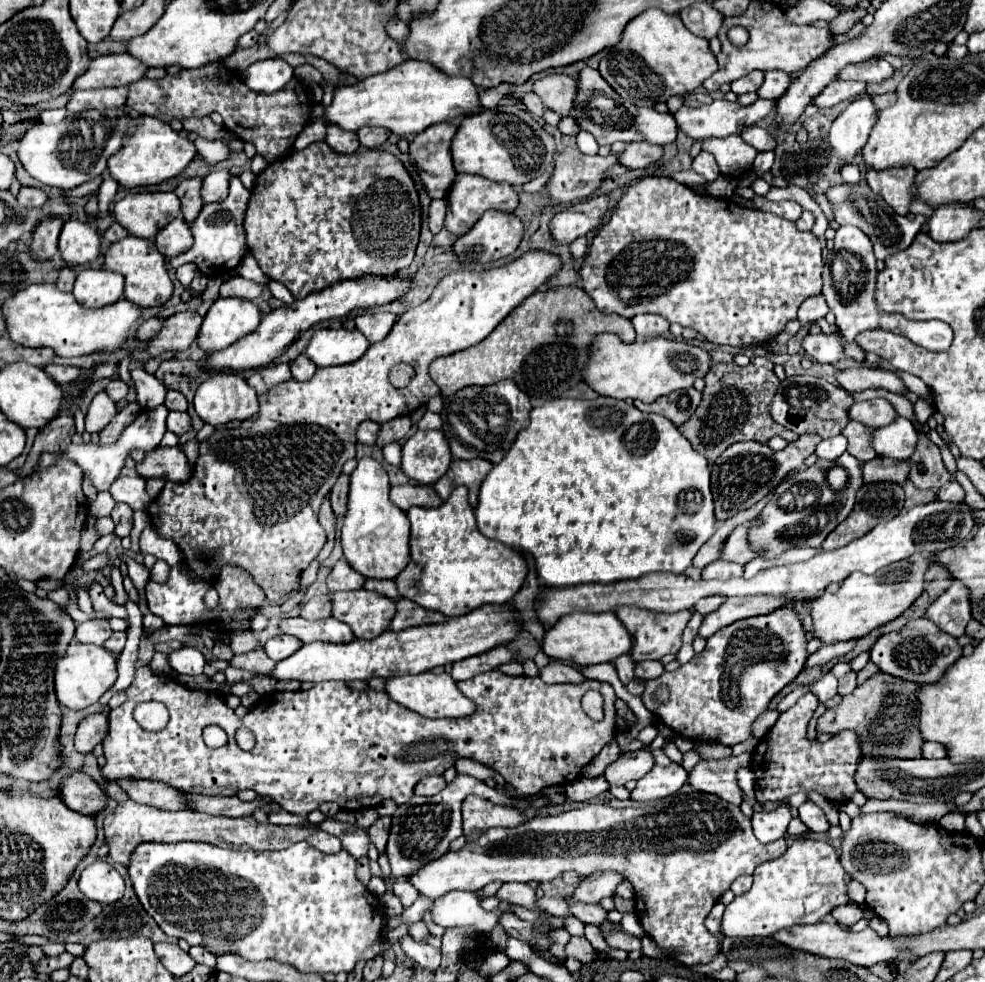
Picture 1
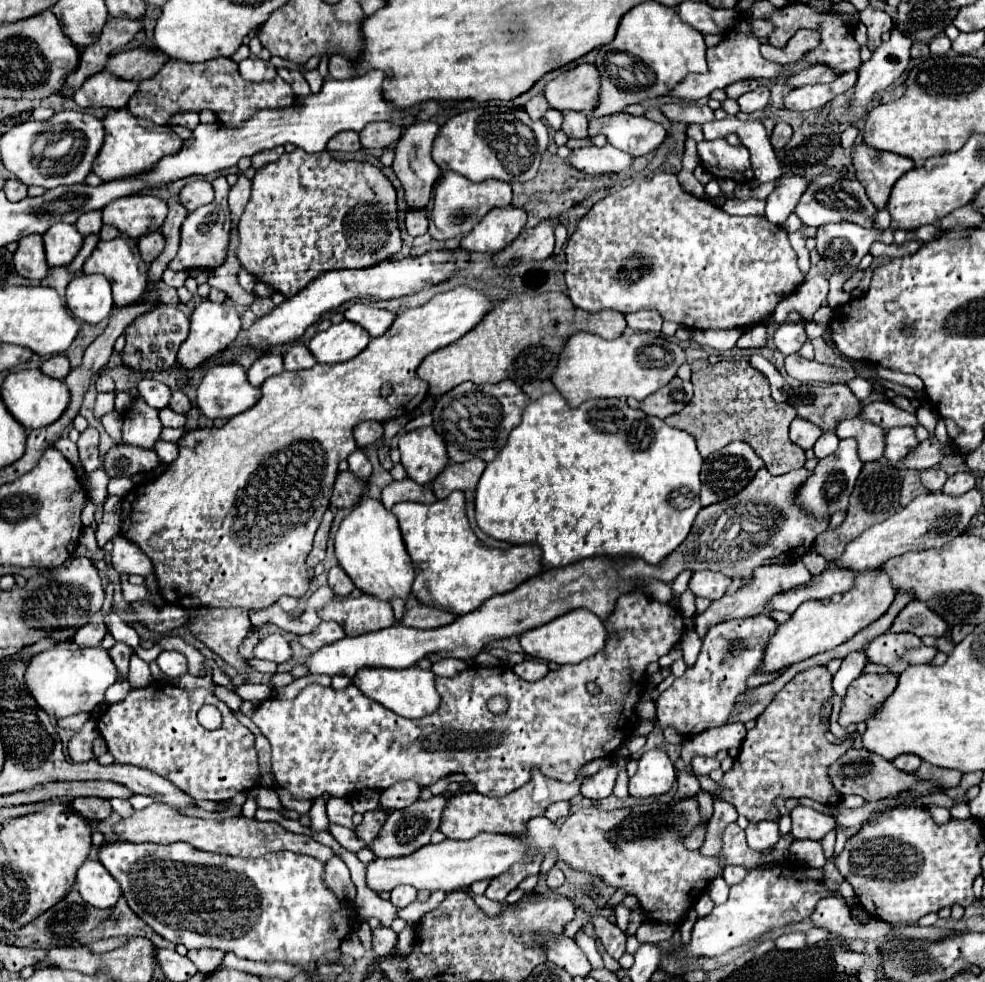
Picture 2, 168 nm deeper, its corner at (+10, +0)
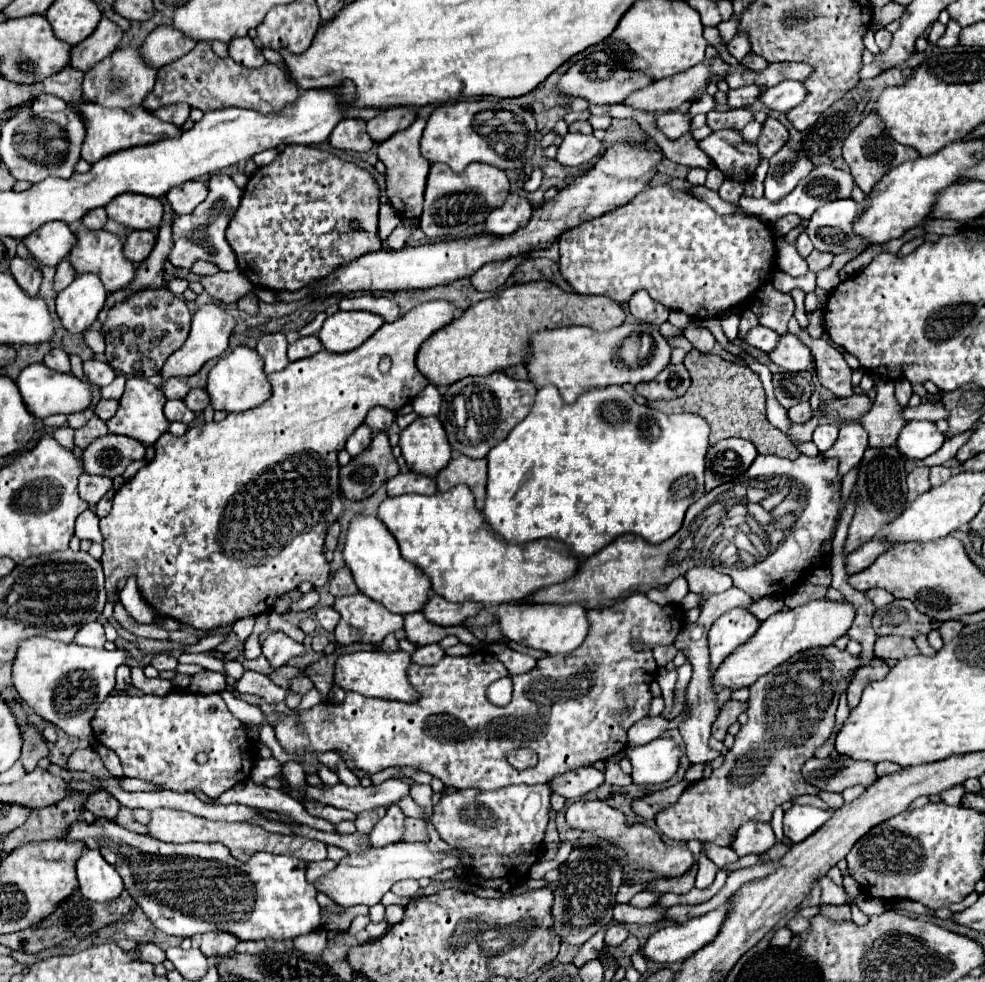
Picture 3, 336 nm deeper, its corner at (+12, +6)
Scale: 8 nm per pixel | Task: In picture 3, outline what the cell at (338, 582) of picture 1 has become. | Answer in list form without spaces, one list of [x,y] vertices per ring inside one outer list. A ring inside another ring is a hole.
[[[342,568],[334,574],[334,578],[330,580],[330,594],[340,598],[340,596],[350,596],[350,594],[358,594],[358,586],[352,578],[352,572],[348,568]]]

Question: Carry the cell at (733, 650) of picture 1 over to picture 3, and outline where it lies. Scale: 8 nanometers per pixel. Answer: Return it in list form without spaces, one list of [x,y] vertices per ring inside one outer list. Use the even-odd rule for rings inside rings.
[[[734,608],[726,614],[722,614],[710,628],[708,642],[710,642],[710,660],[712,668],[710,672],[716,672],[716,668],[722,664],[722,660],[742,646],[756,630],[760,622],[756,616],[752,616],[746,608]]]

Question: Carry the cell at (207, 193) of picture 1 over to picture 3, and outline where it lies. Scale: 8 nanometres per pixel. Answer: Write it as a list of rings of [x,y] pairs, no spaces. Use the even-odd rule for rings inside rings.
[[[190,180],[182,186],[176,186],[172,188],[166,198],[168,198],[168,204],[172,206],[174,214],[190,214],[200,202],[204,202],[208,196],[208,188],[204,182],[200,180]]]

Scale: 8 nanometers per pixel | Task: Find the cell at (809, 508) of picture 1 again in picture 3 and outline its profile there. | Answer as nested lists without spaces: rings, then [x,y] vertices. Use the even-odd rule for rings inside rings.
[[[842,424],[840,426],[840,436],[834,442],[830,450],[824,452],[828,458],[838,458],[840,460],[840,474],[846,474],[850,468],[860,464],[864,450],[868,448],[868,436],[866,430],[860,424]]]

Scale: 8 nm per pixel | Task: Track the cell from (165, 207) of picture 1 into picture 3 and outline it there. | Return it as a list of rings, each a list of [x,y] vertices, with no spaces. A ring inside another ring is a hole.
[[[120,194],[110,204],[106,204],[108,218],[124,224],[132,230],[152,230],[160,226],[164,206],[158,198],[142,194]]]

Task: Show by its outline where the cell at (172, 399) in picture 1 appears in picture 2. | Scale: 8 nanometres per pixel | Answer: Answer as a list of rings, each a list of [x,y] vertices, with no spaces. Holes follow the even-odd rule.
[[[172,392],[172,398],[170,398],[168,408],[172,408],[178,414],[186,414],[190,410],[190,400],[182,392]]]

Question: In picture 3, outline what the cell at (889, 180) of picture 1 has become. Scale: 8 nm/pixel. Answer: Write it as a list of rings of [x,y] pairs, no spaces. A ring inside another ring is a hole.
[[[872,110],[868,116],[862,118],[862,122],[850,132],[850,136],[844,140],[844,146],[842,146],[842,156],[846,160],[846,164],[850,166],[850,172],[856,180],[856,186],[862,188],[864,194],[870,194],[870,190],[874,188],[874,184],[886,174],[890,172],[892,168],[896,168],[898,164],[906,162],[906,160],[912,160],[912,158],[918,158],[918,150],[910,148],[910,146],[902,146],[898,144],[894,138],[890,138],[890,134],[886,132],[884,124],[882,124],[882,118]]]

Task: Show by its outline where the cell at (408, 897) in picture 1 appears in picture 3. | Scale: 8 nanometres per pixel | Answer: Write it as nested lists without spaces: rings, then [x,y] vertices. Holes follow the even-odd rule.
[[[400,880],[398,884],[392,886],[392,892],[398,894],[398,896],[408,896],[408,898],[412,898],[418,888],[420,888],[420,886],[418,886],[416,880]]]

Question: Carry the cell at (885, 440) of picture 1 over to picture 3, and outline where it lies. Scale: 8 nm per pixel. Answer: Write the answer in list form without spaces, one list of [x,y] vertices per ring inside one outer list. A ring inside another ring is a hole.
[[[910,422],[902,428],[898,436],[898,450],[914,460],[922,460],[934,454],[944,442],[944,434],[934,422]]]

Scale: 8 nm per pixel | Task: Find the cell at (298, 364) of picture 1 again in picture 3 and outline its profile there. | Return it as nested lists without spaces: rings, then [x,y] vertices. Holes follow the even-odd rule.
[[[306,336],[306,338],[298,338],[296,342],[292,342],[288,346],[288,358],[290,358],[290,362],[302,360],[320,350],[322,350],[322,342],[318,340],[318,336]]]

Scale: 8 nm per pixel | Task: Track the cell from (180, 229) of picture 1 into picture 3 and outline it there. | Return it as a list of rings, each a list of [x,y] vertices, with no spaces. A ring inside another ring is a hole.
[[[132,230],[130,236],[126,236],[126,242],[124,242],[124,256],[132,264],[140,264],[152,252],[154,242],[156,240],[154,240],[152,232],[148,232],[148,230]]]

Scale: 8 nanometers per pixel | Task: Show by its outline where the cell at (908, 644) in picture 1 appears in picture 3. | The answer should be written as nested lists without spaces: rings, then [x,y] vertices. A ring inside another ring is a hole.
[[[886,636],[886,638],[878,638],[876,646],[874,646],[874,656],[880,660],[902,660],[906,656],[914,656],[918,654],[918,648],[914,644],[912,638],[902,638],[902,636]]]

